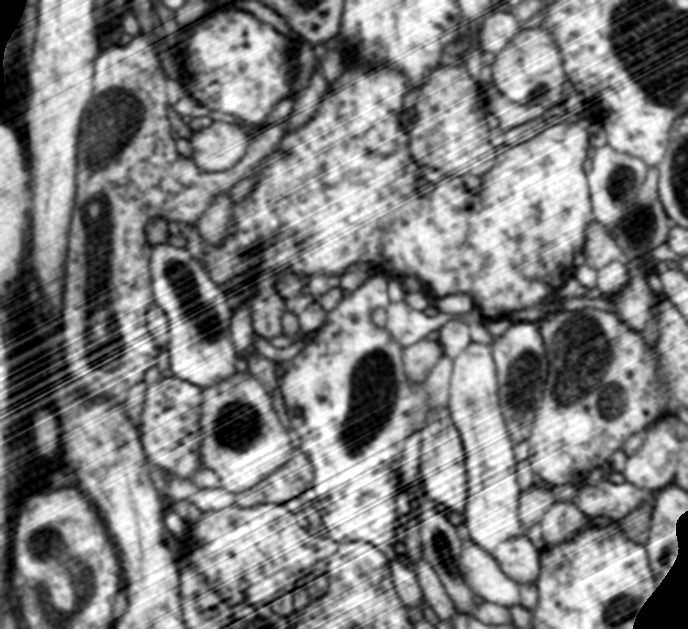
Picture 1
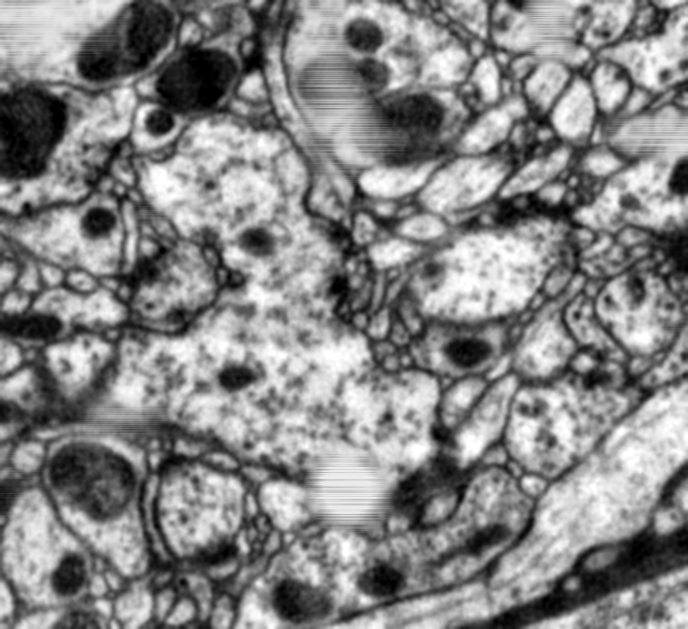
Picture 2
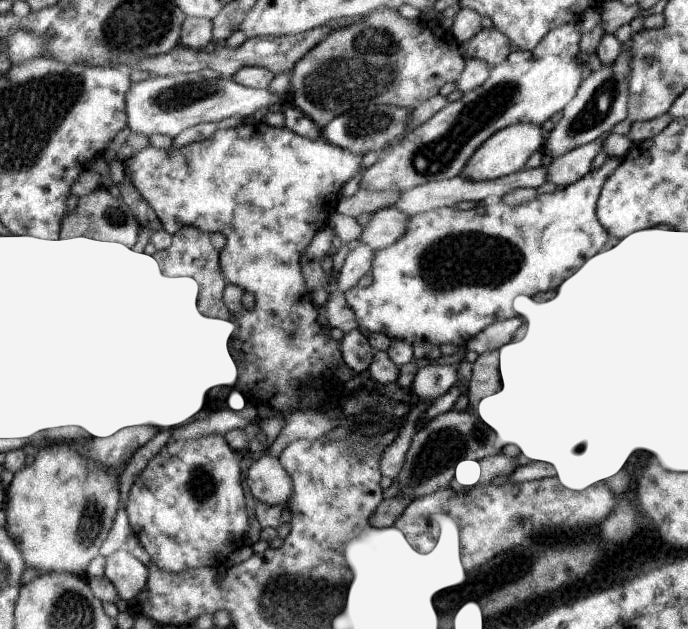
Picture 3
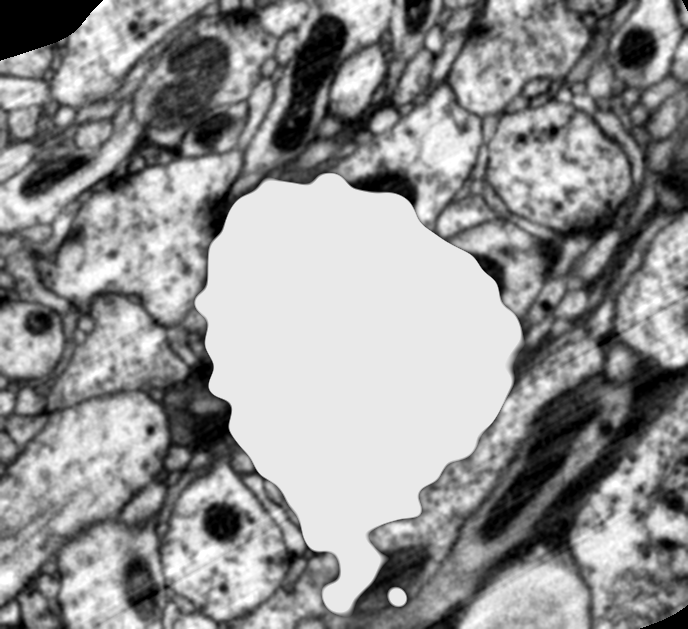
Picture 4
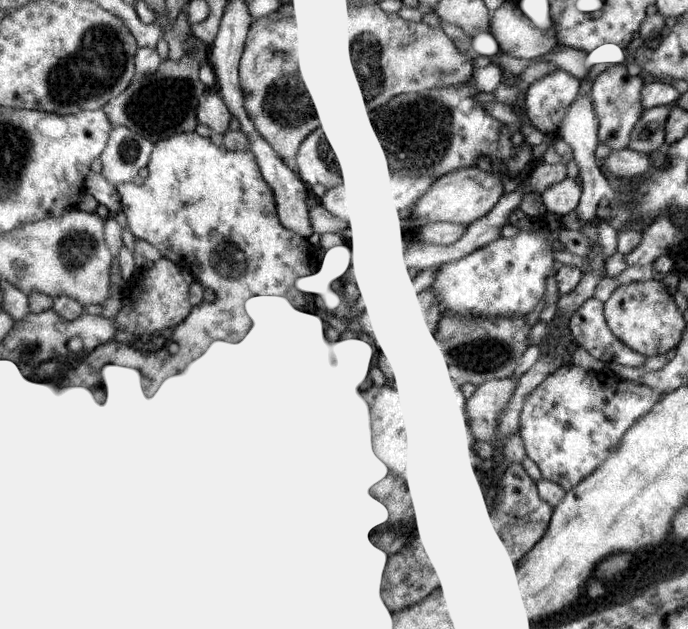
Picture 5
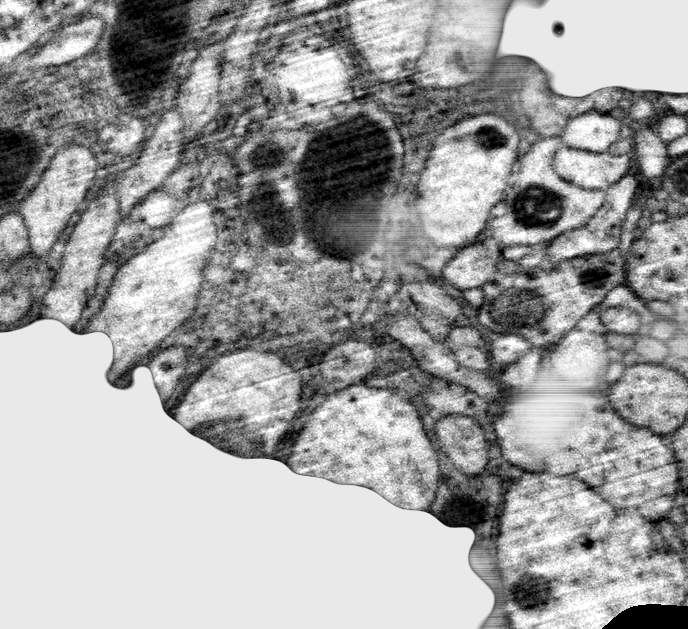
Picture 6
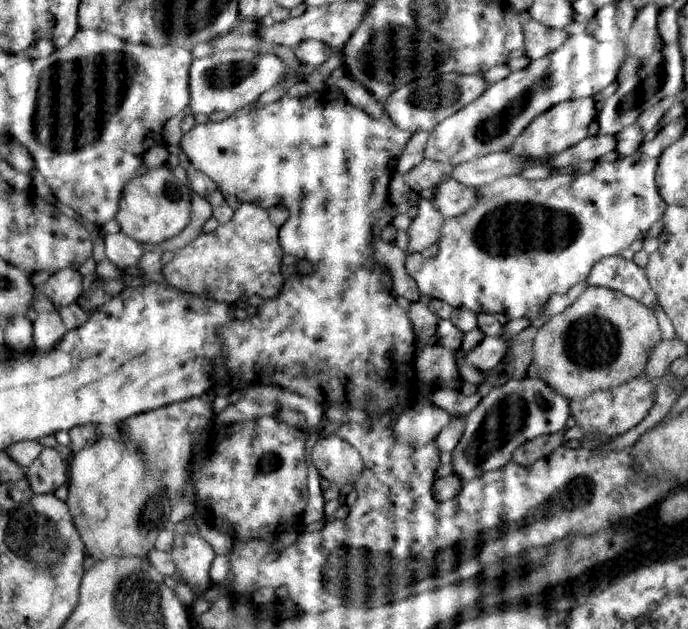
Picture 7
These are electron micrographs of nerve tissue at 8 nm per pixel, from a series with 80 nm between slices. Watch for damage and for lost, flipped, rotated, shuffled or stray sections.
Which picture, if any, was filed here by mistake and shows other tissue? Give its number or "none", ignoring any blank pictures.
6

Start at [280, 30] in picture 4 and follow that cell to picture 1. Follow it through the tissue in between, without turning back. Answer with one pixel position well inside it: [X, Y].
[563, 520]

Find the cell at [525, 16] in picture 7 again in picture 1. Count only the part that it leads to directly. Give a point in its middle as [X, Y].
[533, 502]

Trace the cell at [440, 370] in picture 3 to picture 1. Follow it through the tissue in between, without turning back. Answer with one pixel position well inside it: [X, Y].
[341, 189]

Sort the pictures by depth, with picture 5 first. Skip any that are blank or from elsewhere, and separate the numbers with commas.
5, 2, 1, 7, 3, 4

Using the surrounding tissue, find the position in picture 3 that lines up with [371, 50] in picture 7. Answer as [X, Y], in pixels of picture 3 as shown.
[313, 78]

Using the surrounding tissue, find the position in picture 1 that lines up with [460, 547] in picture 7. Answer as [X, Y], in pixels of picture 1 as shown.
[99, 226]

